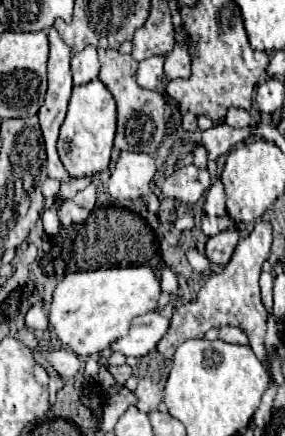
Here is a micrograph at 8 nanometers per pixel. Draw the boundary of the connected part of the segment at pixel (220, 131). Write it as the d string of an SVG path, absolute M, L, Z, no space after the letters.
M217 125L203 133L203 147L207 149L208 154L207 170L213 182L218 179L217 157L225 155L235 143L249 139L253 135L253 131L255 131L255 125L249 125L242 129L233 129L229 125Z

